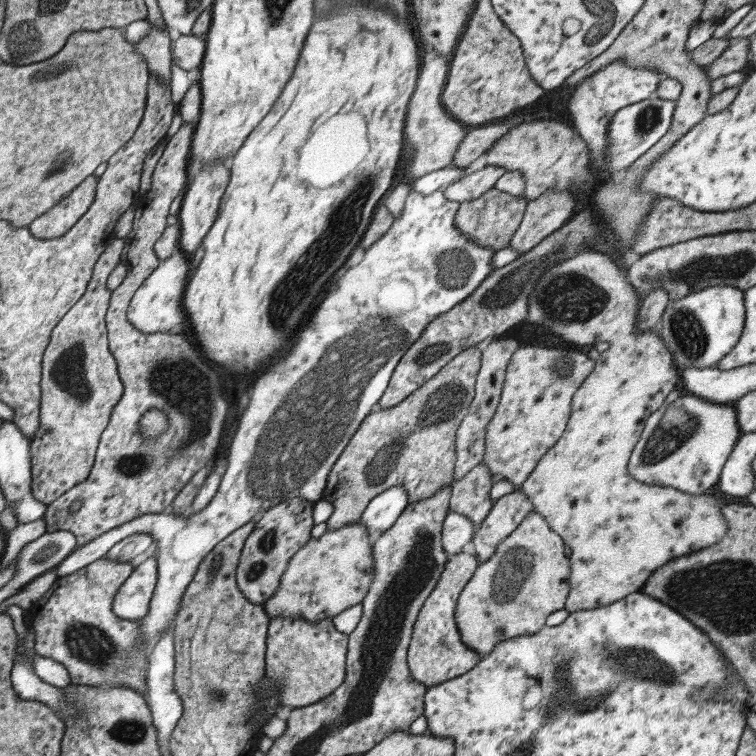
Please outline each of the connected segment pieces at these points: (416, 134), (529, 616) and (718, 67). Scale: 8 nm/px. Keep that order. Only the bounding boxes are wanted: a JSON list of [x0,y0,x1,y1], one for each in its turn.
[[405,47,468,180],[455,510,570,658],[706,38,750,82]]

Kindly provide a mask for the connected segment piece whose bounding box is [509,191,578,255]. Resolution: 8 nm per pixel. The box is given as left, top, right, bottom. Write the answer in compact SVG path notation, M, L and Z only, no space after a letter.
M566 191L544 192L527 205L523 220L509 246L516 253L524 255L564 226L574 216L577 204L578 199Z

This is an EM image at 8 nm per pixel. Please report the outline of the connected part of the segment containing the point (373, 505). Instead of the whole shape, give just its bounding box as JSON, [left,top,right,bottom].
[359,486,408,534]

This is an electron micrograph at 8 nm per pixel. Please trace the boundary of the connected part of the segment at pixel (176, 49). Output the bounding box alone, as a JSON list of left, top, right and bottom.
[171,35,206,70]

